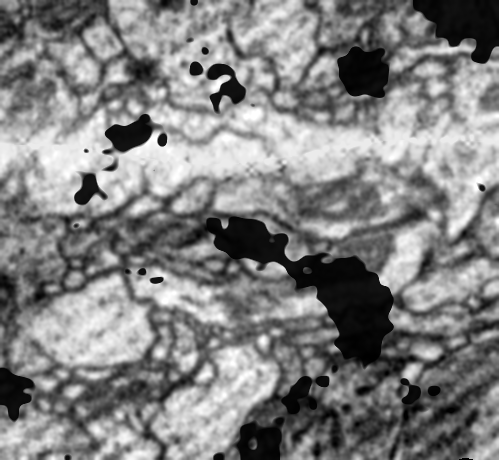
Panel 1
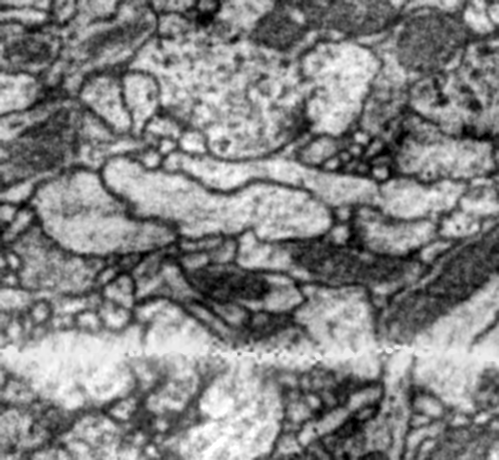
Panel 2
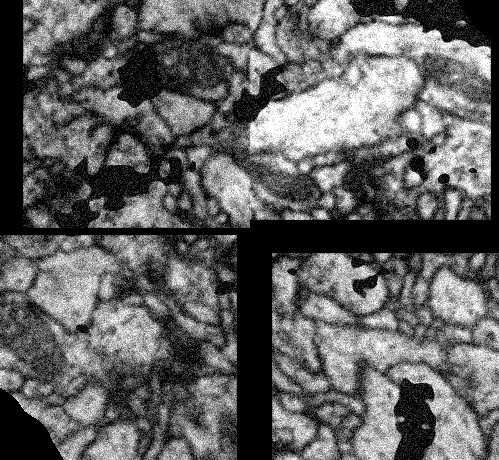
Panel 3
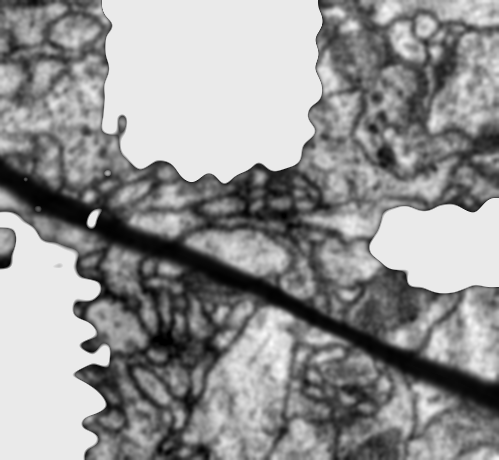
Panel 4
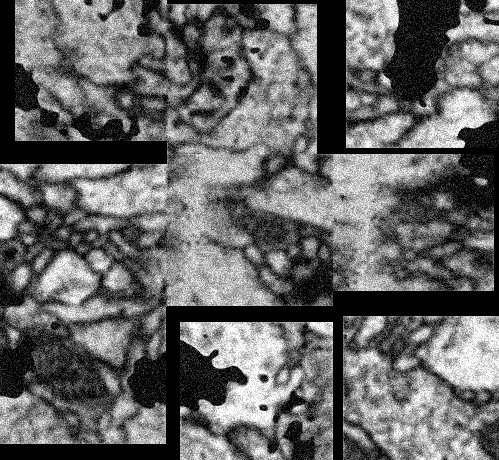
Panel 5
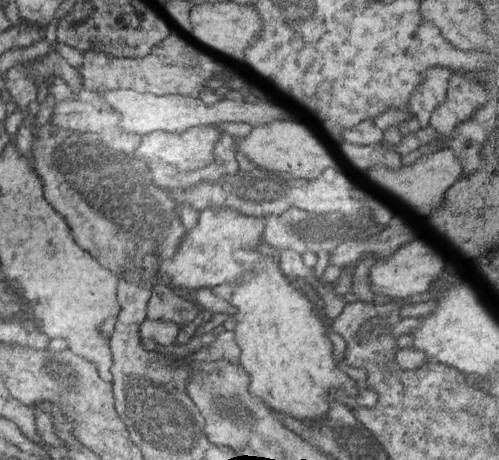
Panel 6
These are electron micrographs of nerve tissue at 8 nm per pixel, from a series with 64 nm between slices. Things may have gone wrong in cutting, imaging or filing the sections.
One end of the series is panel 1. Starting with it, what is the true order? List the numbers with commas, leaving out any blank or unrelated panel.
1, 2, 6, 4, 5, 3

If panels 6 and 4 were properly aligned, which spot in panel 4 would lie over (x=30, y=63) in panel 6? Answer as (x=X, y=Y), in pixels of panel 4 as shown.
(x=485, y=176)

